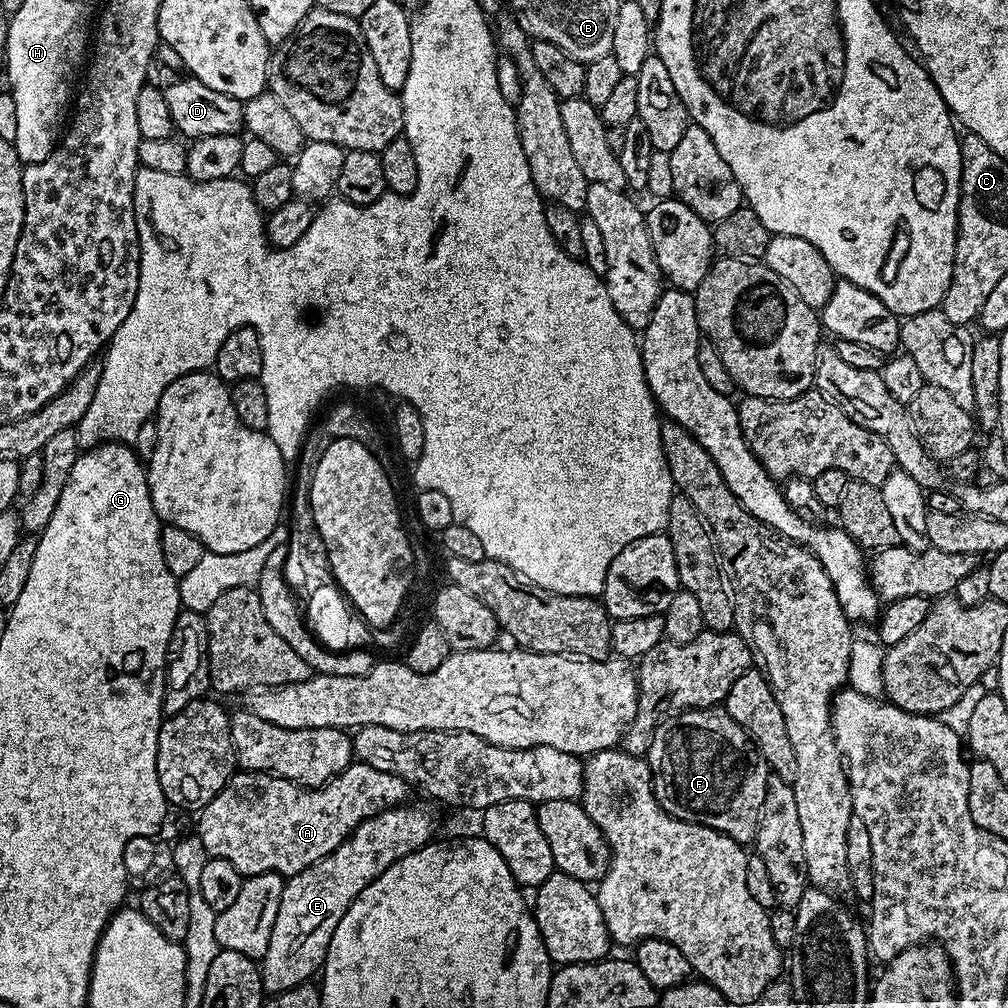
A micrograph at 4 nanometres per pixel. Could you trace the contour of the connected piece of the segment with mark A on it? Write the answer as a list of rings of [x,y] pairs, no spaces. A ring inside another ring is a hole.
[[[353,762],[349,768],[342,770],[342,774],[338,774],[321,788],[302,788],[293,780],[283,780],[281,776],[240,770],[228,779],[226,787],[206,807],[200,809],[198,837],[209,857],[217,856],[230,862],[230,866],[234,866],[234,870],[238,870],[245,878],[263,872],[277,872],[279,876],[287,878],[326,858],[326,854],[330,854],[343,840],[347,840],[362,822],[388,808],[405,803],[409,799],[408,792],[410,793],[410,786],[401,776],[386,774],[386,770],[374,770],[374,766],[359,762]]]

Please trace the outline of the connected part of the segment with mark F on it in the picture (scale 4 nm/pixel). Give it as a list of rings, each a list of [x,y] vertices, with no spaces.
[[[723,707],[689,708],[661,720],[652,735],[646,759],[652,771],[652,789],[662,810],[679,820],[724,832],[735,840],[755,841],[762,802],[768,793],[770,769],[752,739]]]

